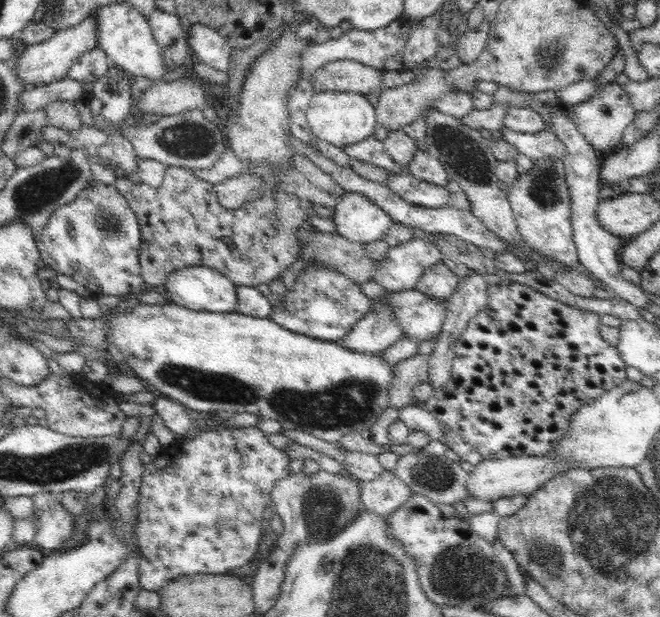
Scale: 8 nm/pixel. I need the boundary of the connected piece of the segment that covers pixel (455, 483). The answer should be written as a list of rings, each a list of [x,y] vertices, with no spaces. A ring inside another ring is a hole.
[[[409,453],[400,455],[396,466],[391,470],[414,495],[428,497],[436,504],[454,504],[467,497],[466,481],[467,473],[462,469],[460,463],[454,462],[444,455],[441,457],[422,453]]]

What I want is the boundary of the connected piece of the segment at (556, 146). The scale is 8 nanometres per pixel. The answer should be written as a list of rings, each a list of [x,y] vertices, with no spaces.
[[[501,128],[502,138],[514,145],[518,152],[528,158],[540,160],[540,158],[560,158],[566,154],[566,146],[558,135],[544,129],[537,133],[520,133]]]

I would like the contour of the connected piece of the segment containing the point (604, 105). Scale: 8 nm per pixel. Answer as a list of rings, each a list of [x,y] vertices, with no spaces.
[[[615,82],[604,85],[602,90],[598,90],[590,98],[574,105],[571,112],[580,134],[594,150],[602,152],[620,144],[624,130],[627,129],[637,114],[629,96],[623,90],[623,86]]]

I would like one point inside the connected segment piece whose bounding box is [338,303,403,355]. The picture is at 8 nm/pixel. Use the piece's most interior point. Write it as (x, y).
(378, 330)

